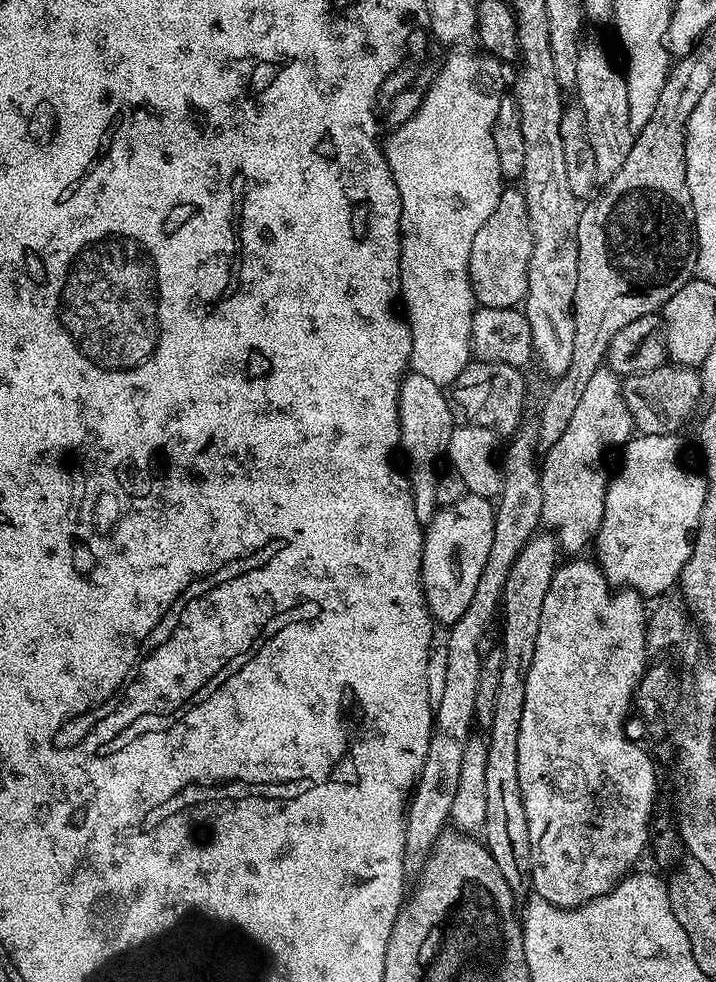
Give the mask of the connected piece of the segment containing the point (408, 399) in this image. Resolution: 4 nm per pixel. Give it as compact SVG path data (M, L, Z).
M409 371L398 390L398 422L399 451L404 452L405 458L408 459L409 468L406 468L406 475L408 483L412 486L414 514L420 519L421 525L427 526L438 511L436 495L440 472L435 468L435 464L447 453L454 427L454 413L445 389L430 382L430 378L422 378L422 374Z

